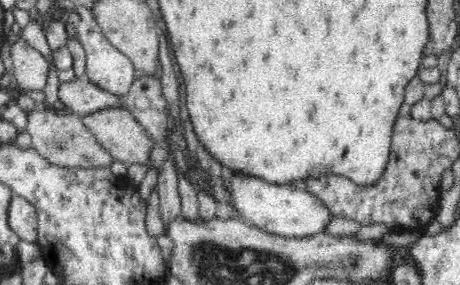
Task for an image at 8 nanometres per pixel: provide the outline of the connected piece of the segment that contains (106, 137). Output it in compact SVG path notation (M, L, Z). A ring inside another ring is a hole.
M126 107L101 109L82 116L81 121L98 141L100 147L108 151L118 165L147 165L150 168L150 151L154 149L154 144L146 134L146 128L142 128L142 125L134 120Z

